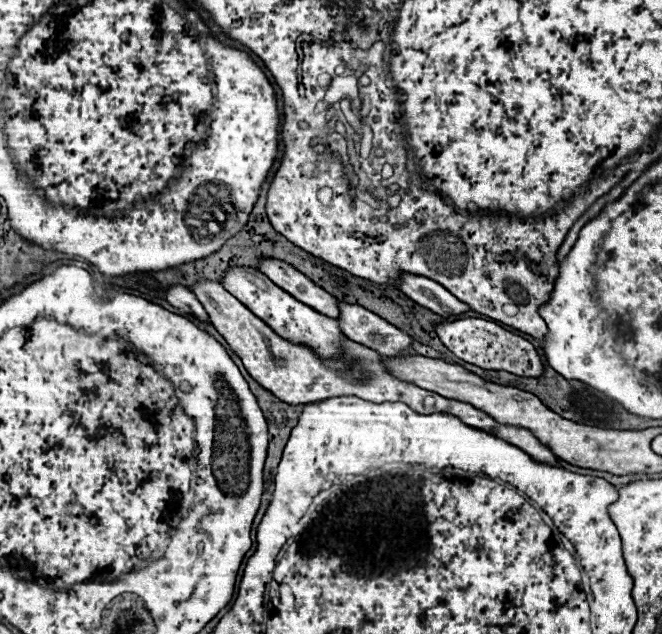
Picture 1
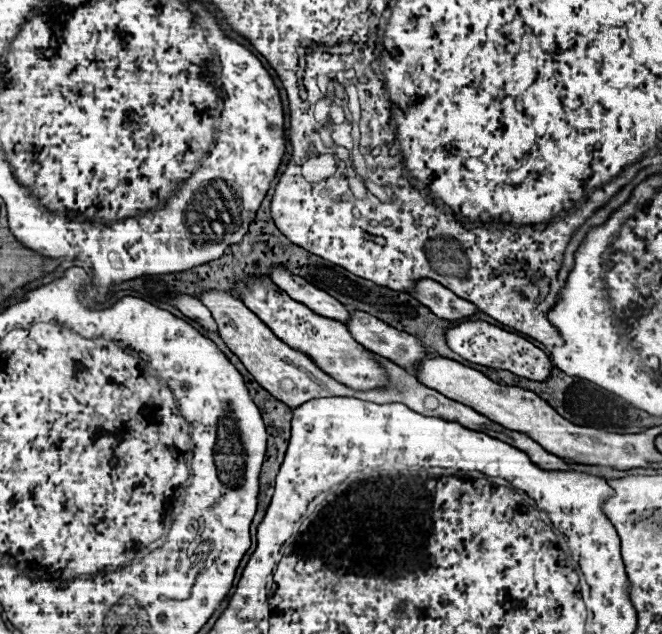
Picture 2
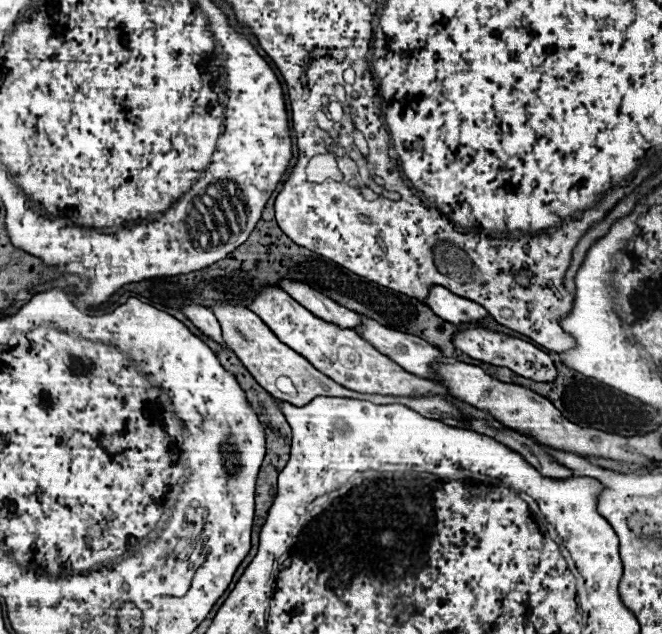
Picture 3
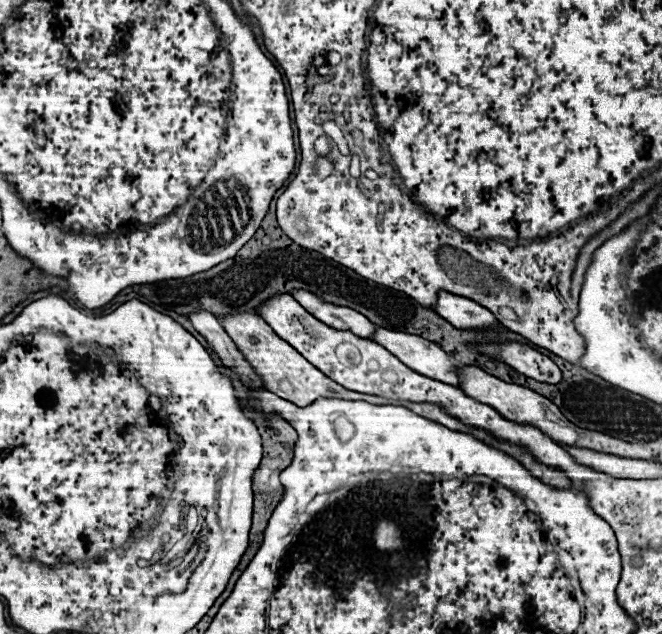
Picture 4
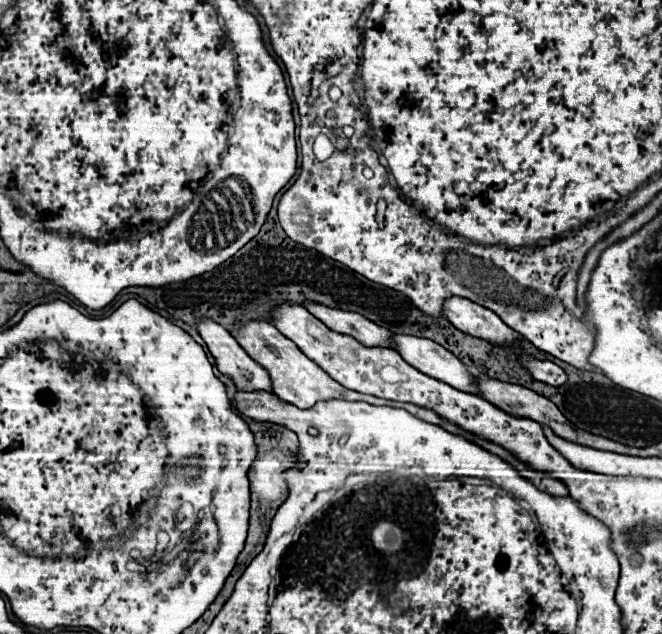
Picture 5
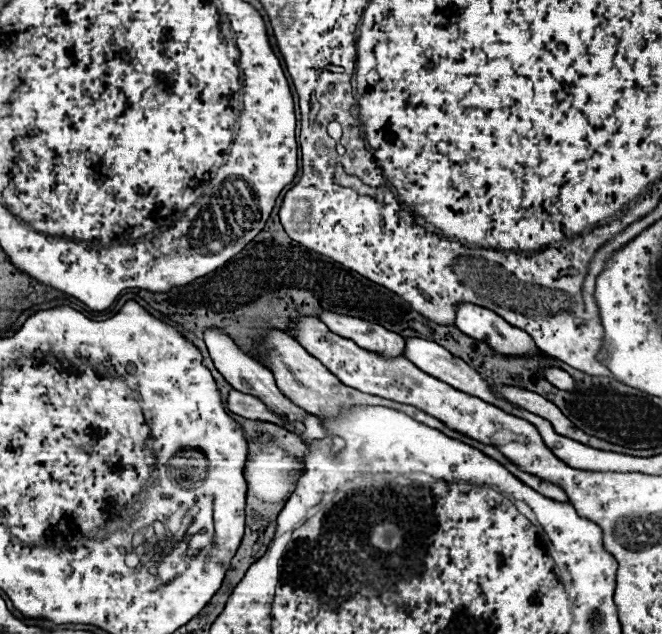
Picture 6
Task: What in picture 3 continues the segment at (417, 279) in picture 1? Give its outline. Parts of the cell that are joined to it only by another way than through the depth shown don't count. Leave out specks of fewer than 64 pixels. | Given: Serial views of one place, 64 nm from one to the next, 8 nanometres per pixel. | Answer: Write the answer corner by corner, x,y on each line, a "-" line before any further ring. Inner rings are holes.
432,286
426,304
434,310
436,316
452,324
472,324
490,316
480,304
474,304
462,296
454,296
442,286

